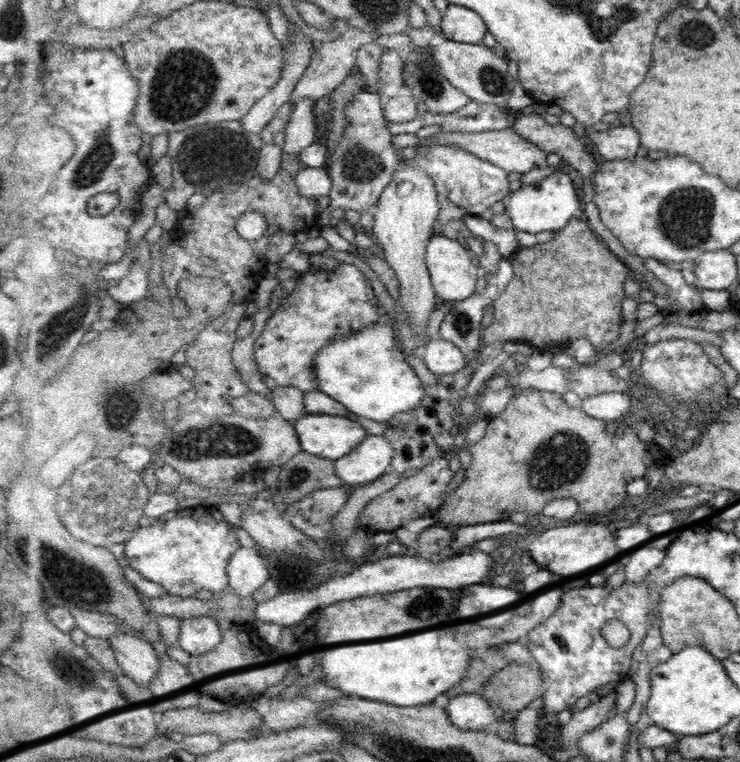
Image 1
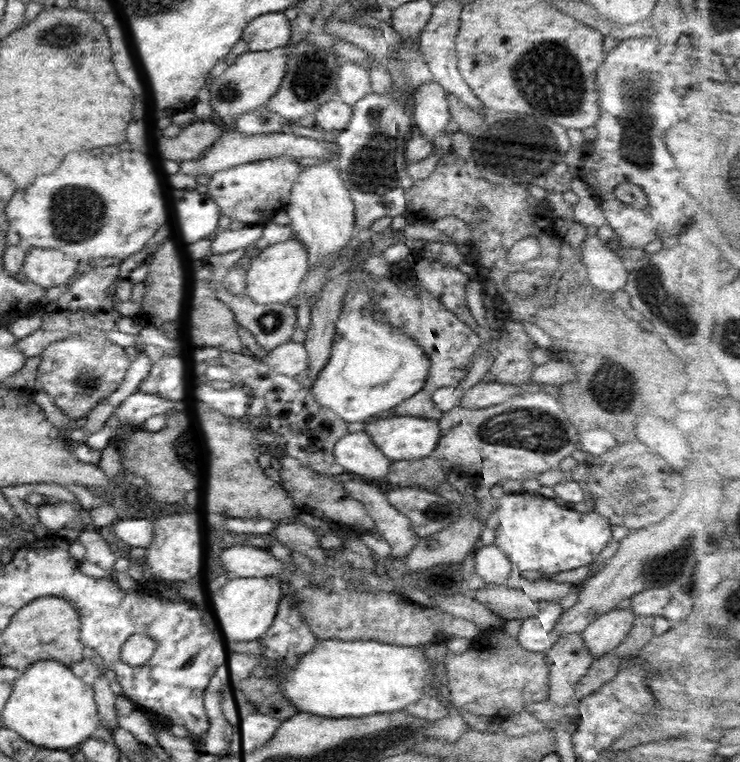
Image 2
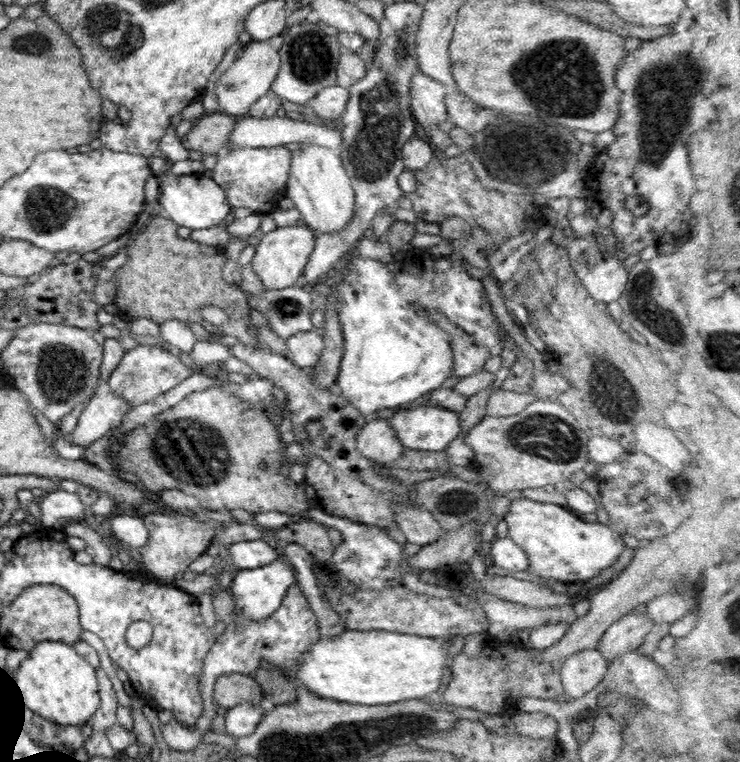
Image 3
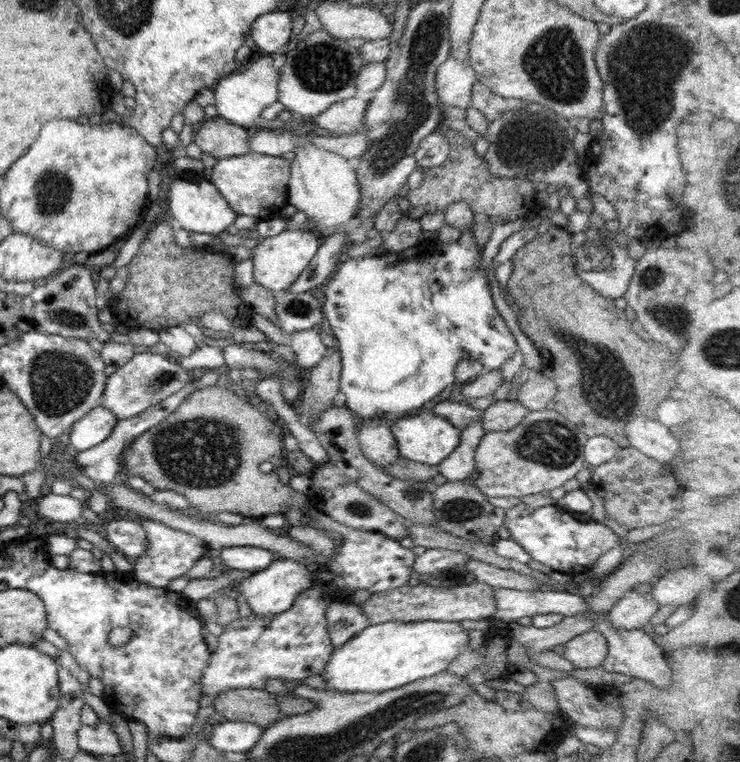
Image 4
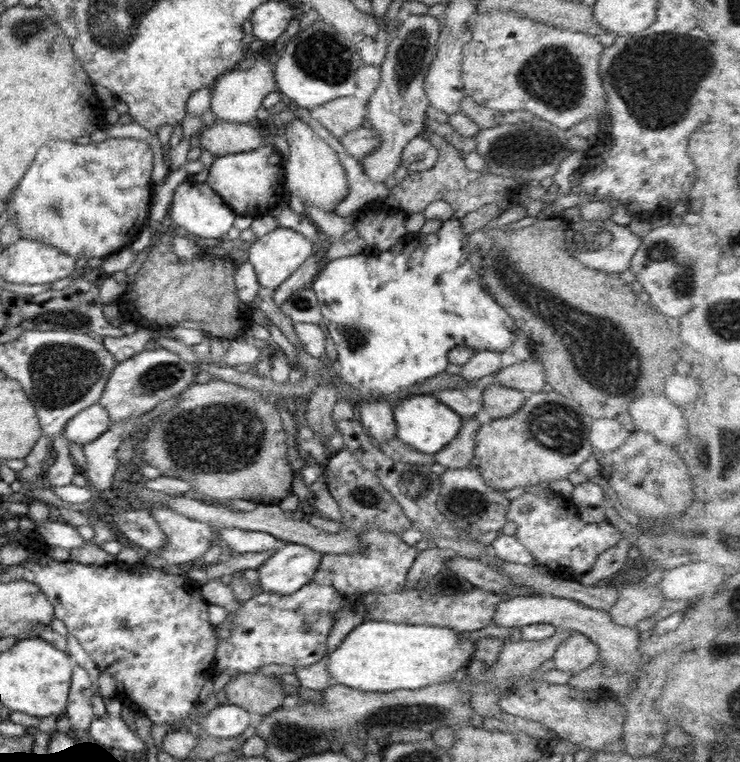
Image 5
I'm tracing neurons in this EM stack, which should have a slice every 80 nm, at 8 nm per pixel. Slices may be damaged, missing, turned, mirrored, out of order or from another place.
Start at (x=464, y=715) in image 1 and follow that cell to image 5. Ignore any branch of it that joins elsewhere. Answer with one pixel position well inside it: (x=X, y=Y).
(x=226, y=721)

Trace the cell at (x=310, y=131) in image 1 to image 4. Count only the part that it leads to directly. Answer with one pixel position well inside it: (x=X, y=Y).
(x=455, y=79)

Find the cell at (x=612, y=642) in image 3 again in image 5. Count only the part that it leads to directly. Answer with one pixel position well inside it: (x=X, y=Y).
(x=635, y=603)

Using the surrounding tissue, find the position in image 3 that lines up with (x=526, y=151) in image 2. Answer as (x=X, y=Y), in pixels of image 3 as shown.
(x=531, y=156)

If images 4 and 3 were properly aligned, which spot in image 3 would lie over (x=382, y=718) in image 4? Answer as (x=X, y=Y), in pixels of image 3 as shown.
(x=373, y=731)

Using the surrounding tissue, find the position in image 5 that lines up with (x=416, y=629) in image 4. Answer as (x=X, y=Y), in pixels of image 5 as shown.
(x=406, y=635)

